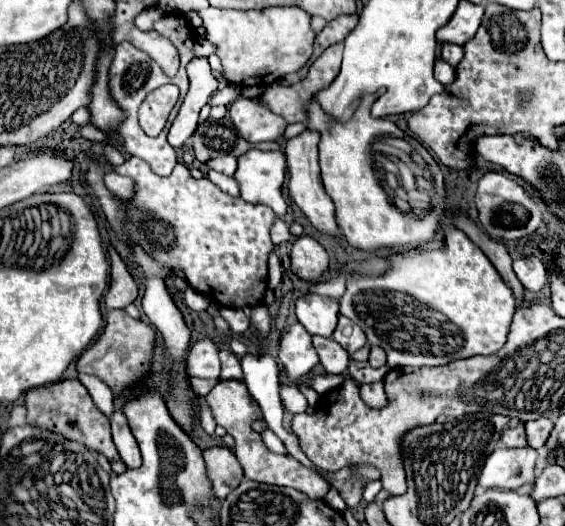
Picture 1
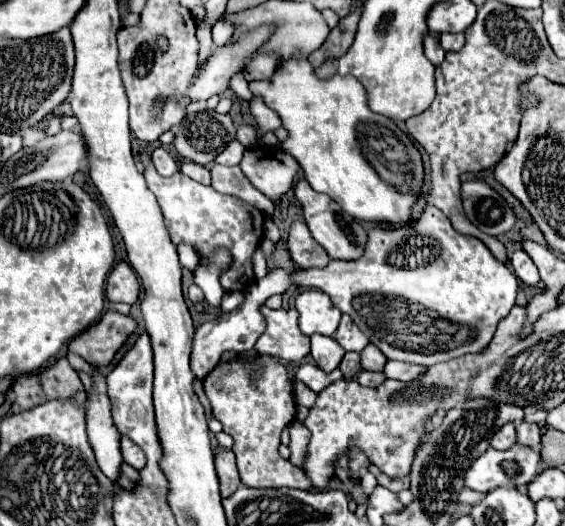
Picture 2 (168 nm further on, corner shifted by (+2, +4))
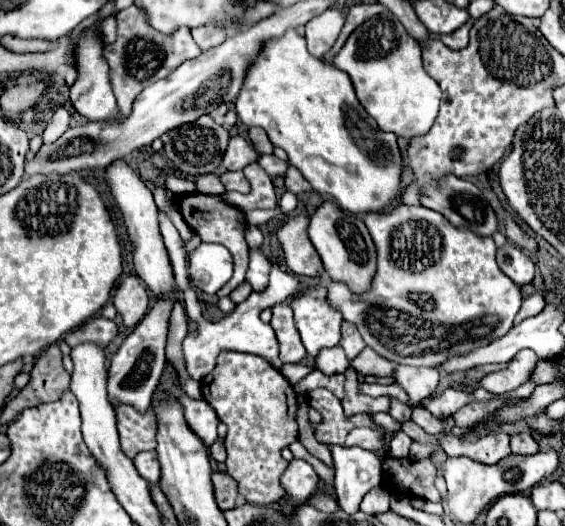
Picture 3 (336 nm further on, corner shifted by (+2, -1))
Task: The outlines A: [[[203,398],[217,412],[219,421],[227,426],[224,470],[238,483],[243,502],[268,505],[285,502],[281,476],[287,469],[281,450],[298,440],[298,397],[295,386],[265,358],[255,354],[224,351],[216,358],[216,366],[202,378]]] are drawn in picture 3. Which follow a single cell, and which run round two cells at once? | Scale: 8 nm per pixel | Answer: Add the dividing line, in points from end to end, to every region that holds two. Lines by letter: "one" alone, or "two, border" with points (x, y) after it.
A: one

